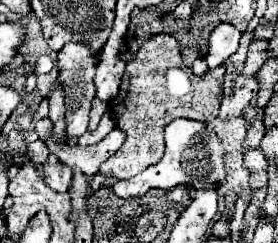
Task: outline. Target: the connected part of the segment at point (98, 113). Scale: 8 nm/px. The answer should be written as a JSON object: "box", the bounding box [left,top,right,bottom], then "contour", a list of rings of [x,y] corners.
{"box":[89,99,107,129],"contour":[[[93,99],[93,107],[91,107],[91,113],[89,113],[89,129],[97,129],[99,125],[99,119],[103,117],[103,113],[107,111],[107,103],[103,103],[101,99]]]}

